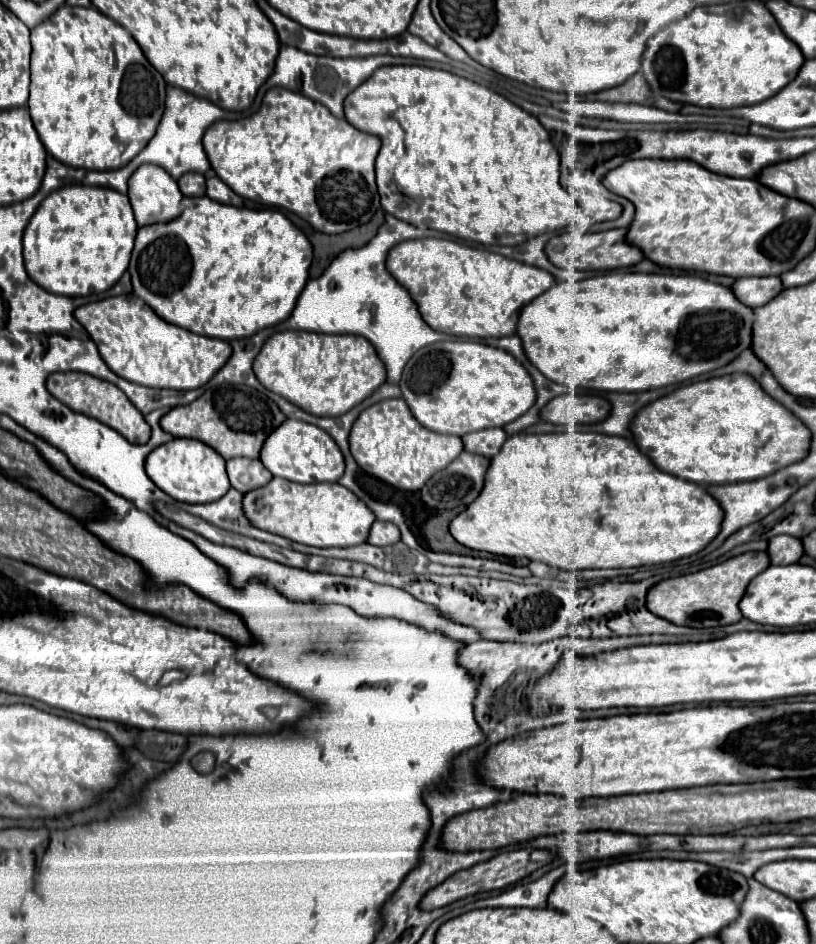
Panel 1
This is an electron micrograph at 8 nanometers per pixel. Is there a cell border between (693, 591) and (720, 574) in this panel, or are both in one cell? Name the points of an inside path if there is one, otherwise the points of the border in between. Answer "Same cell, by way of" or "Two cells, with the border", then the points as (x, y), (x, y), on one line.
Same cell, by way of (706, 583)

